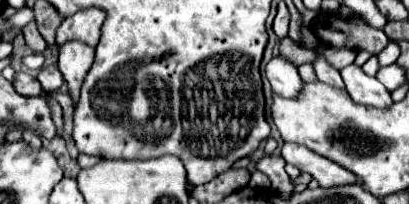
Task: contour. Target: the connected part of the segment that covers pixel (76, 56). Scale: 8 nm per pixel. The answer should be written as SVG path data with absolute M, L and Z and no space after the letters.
M68 41L60 47L60 59L58 67L64 75L64 81L68 85L68 93L72 101L76 103L80 85L84 83L84 77L94 61L94 49L80 43L80 41Z

